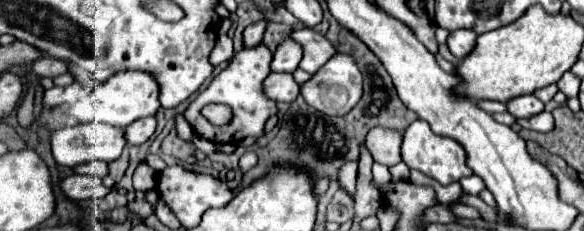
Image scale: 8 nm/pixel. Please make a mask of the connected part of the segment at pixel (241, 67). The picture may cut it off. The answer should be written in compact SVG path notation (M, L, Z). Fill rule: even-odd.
M265 42L257 44L255 48L251 50L245 50L245 52L237 52L233 58L231 58L231 64L225 68L222 72L219 72L211 80L211 84L191 102L191 106L185 110L185 118L189 120L191 126L197 128L199 134L203 134L207 138L207 132L209 136L215 140L215 128L219 128L219 140L221 142L241 142L243 138L247 136L253 136L253 138L259 138L259 134L265 132L265 122L277 114L277 106L263 96L261 92L261 82L269 76L269 64L271 64L271 50L267 48ZM207 104L225 104L231 108L233 116L231 116L231 122L223 124L223 126L215 126L215 124L209 124L207 118L201 116L201 110L203 106ZM211 128L211 130L207 130Z

